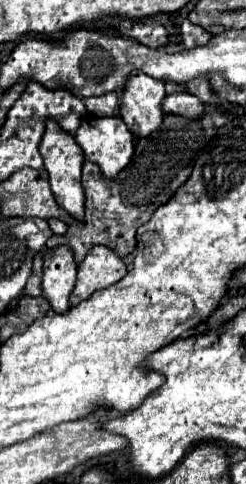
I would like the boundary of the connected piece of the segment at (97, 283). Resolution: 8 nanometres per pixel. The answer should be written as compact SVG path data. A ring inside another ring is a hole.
M103 245L93 247L87 253L85 261L79 265L77 285L69 299L71 305L75 307L75 305L79 305L79 301L85 301L95 291L121 281L125 277L125 273L127 273L127 267L117 253L113 253L111 249L107 249Z

